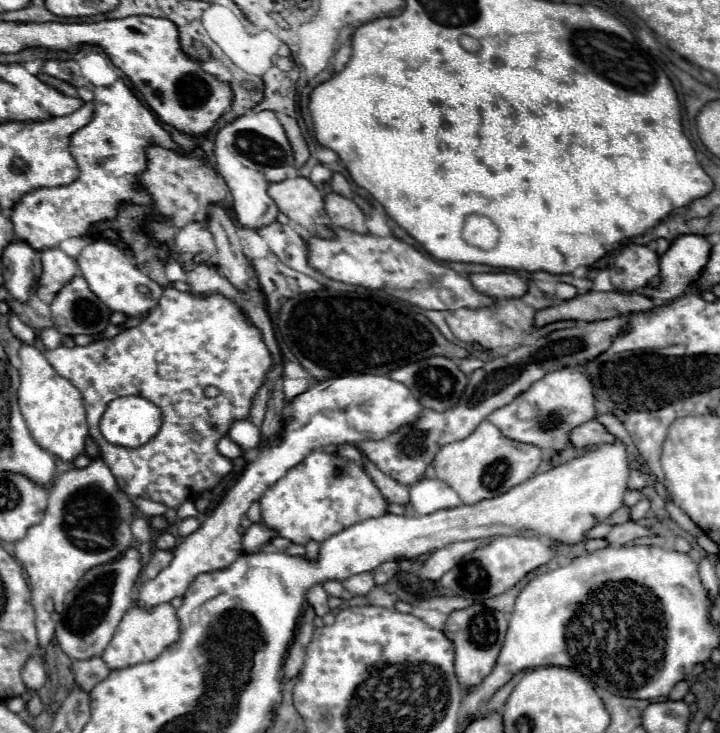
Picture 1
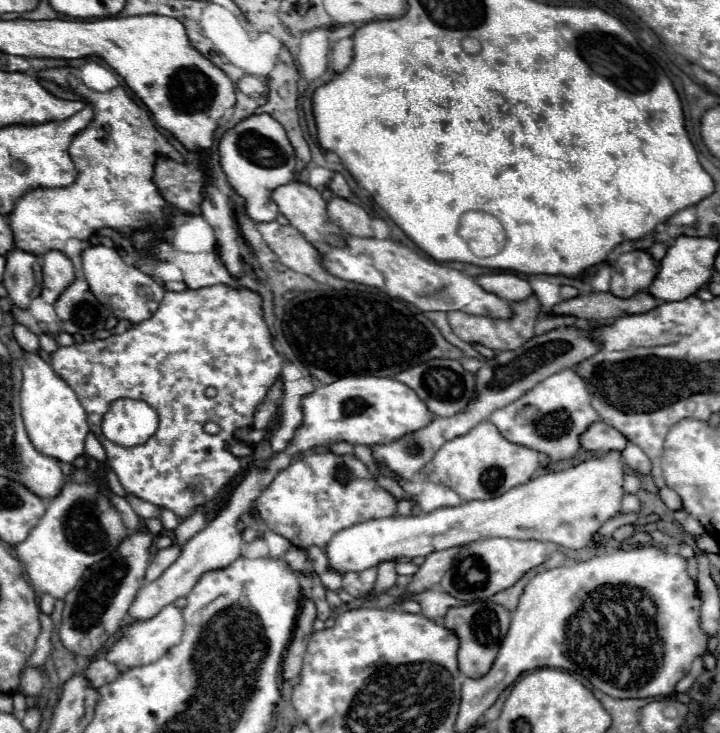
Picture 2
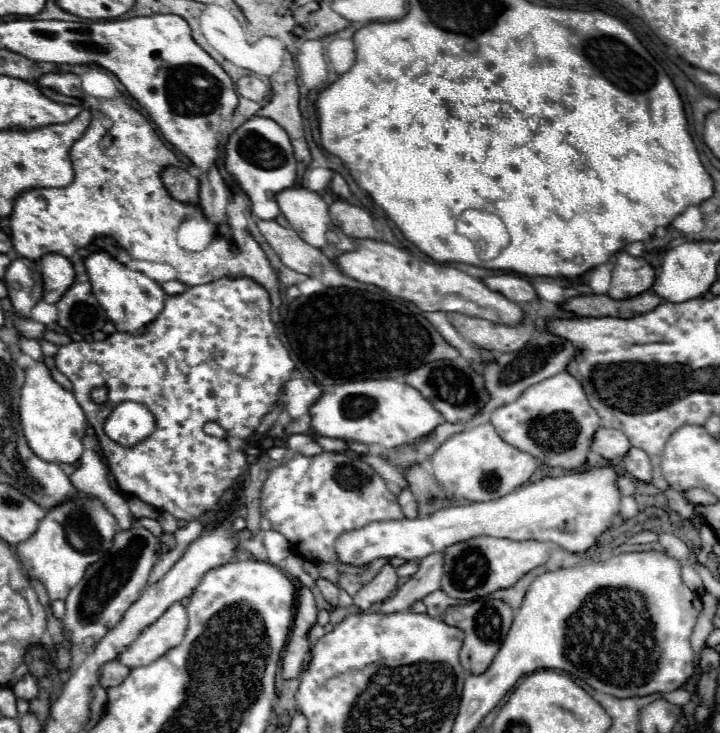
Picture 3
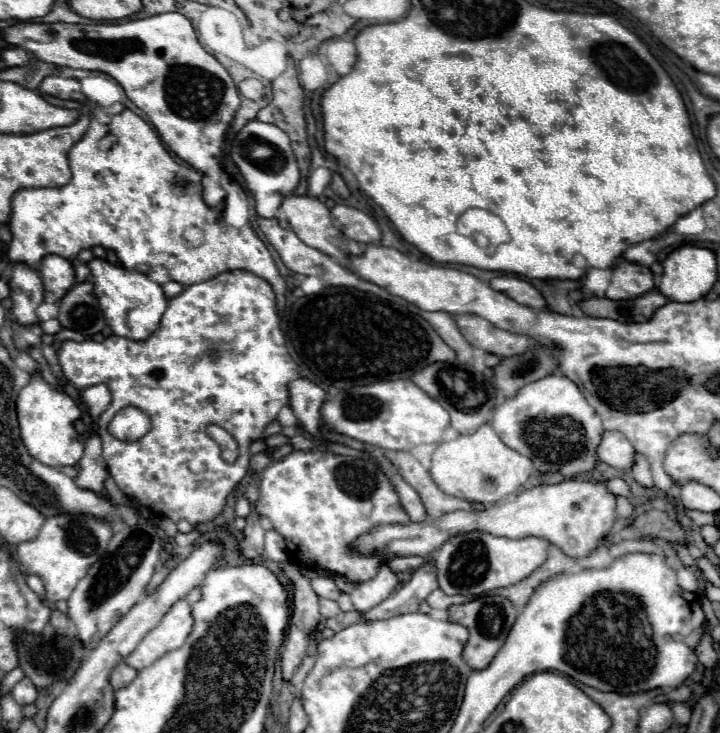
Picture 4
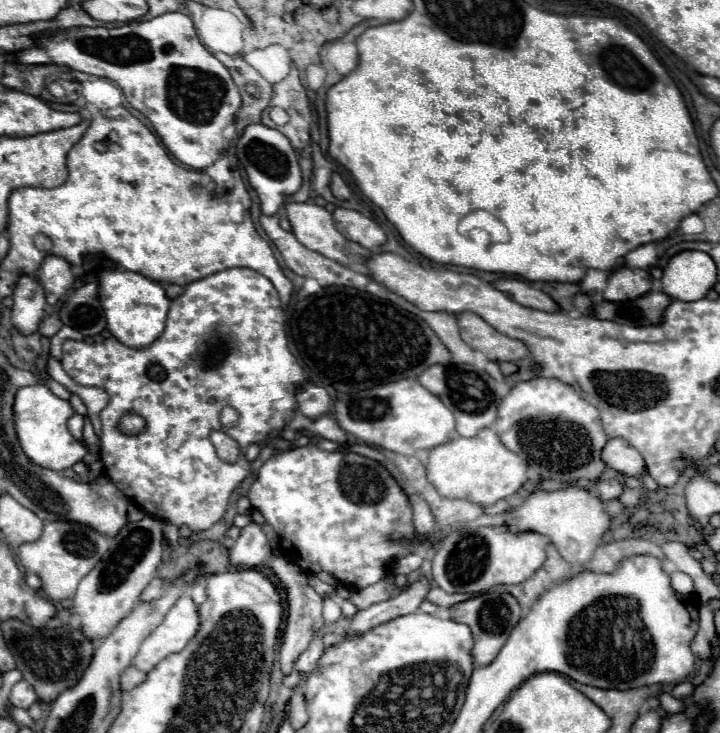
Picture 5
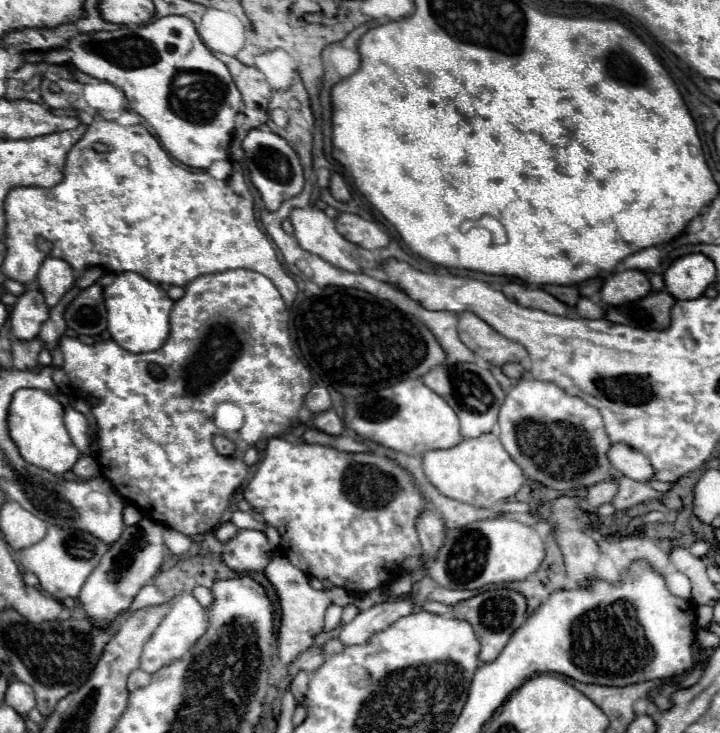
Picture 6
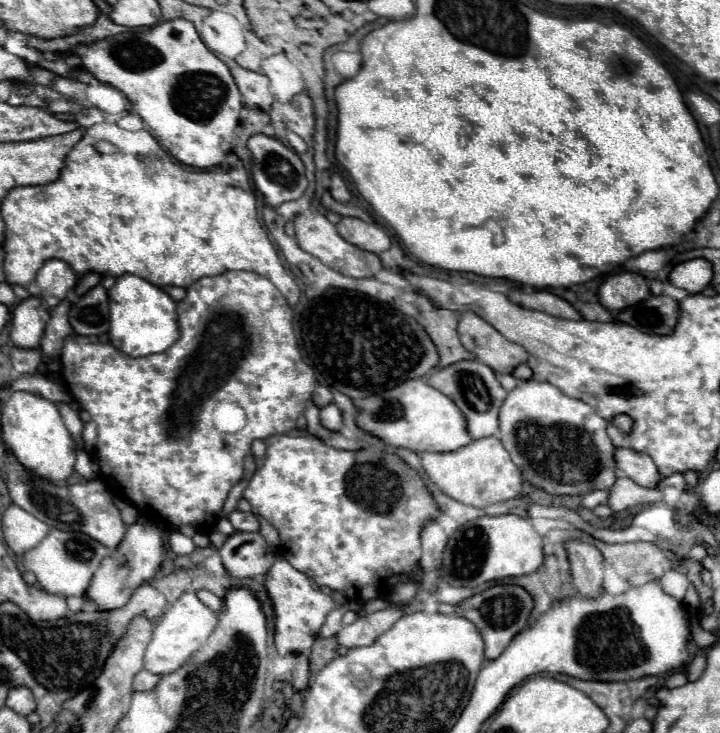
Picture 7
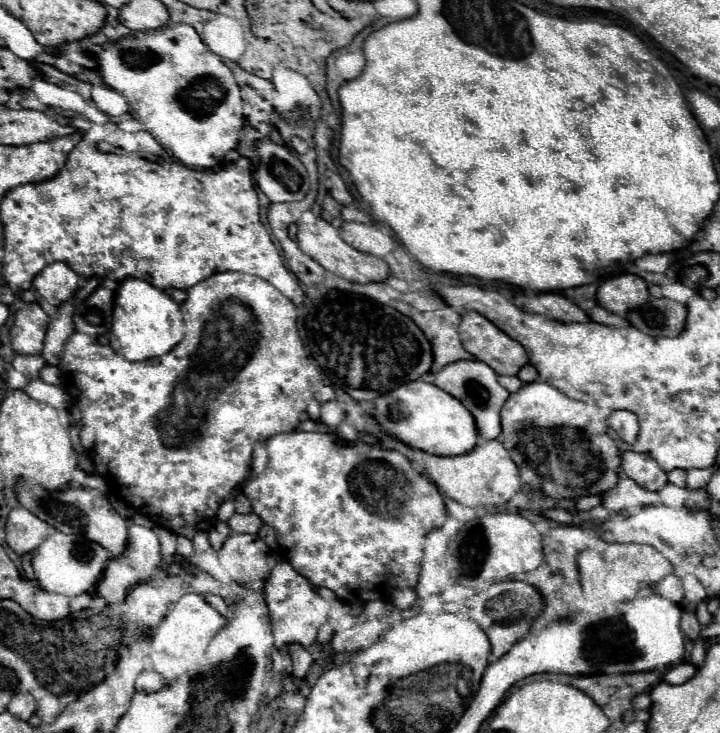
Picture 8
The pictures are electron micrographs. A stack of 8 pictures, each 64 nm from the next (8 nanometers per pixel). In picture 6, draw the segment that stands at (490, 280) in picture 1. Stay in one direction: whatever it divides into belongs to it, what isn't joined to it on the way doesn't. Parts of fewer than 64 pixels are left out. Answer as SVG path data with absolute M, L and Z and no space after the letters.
M510 282L502 288L502 292L508 296L508 300L518 302L520 306L526 306L526 308L538 308L538 310L544 310L544 312L556 314L556 316L568 316L570 314L570 308L564 302L560 302L558 298L554 298L552 294L548 294L540 288L530 290L524 284Z

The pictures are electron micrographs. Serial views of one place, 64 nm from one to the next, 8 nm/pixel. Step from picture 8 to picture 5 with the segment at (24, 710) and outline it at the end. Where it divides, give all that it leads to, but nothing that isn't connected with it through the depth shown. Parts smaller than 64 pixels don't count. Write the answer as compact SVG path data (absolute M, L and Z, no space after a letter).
M20 680L18 684L12 686L10 698L8 698L8 704L10 704L10 706L16 706L16 708L24 708L24 710L28 710L34 702L38 702L38 696L36 696L34 688L32 688L26 680Z

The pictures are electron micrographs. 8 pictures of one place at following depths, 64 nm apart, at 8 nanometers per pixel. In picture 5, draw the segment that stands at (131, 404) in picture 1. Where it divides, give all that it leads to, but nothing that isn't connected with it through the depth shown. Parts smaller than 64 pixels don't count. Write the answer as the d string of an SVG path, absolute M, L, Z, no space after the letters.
M128 414L128 416L122 418L120 428L122 428L122 432L126 432L126 434L138 434L138 432L144 430L144 420L142 420L140 416L136 416L136 414Z

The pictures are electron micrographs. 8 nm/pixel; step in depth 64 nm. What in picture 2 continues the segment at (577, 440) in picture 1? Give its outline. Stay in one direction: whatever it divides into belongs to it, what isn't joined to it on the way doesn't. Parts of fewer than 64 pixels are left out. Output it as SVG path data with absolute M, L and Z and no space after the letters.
M594 422L584 434L582 434L582 448L590 452L622 452L628 444L626 436L618 432L612 426L606 426L604 422Z

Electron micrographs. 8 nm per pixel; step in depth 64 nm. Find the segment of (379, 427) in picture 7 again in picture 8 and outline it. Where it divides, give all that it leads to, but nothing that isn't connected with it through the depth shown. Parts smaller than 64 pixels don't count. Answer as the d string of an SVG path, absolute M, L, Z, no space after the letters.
M414 380L402 384L392 392L374 398L372 404L372 420L380 424L392 438L396 438L412 450L420 450L432 456L456 456L470 452L476 446L474 418L466 412L466 408L460 402L456 402L452 396L438 390L430 382Z

